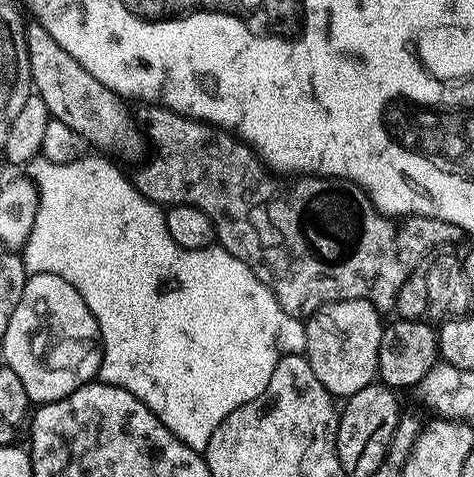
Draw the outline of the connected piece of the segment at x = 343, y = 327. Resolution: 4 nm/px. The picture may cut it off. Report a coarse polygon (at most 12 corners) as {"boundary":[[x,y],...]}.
{"boundary":[[363,299],[307,318],[304,351],[336,399],[377,380],[385,322]]}

